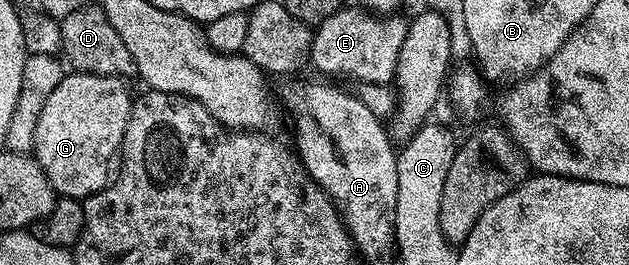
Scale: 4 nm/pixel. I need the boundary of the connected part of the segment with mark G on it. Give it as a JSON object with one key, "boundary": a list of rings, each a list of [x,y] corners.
{"boundary":[[[68,72],[50,92],[46,108],[38,116],[32,149],[57,195],[83,200],[109,185],[108,165],[121,149],[134,101],[128,85],[114,76]]]}

